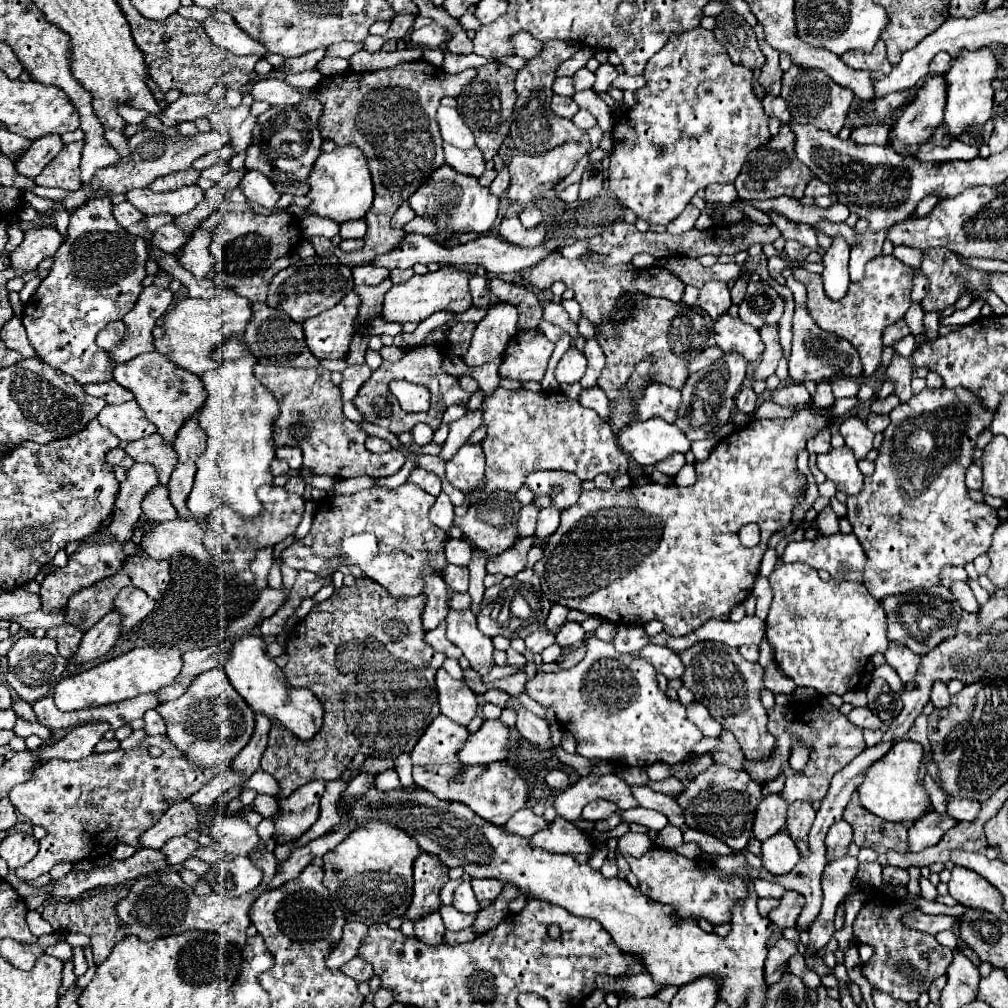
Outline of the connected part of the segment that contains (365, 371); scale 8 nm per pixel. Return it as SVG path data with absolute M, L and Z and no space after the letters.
M359 364L359 366L349 366L343 372L343 382L341 382L341 394L343 400L353 400L359 392L359 388L369 380L371 376L371 368L367 364Z

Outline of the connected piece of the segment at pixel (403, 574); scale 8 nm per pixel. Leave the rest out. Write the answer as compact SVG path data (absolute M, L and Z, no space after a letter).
M403 484L395 490L371 488L351 496L333 494L319 504L311 532L283 550L283 564L309 572L337 570L343 564L359 566L393 596L419 596L423 594L423 560L431 556L439 576L449 564L445 558L447 532L429 524L433 502L435 498L415 484Z

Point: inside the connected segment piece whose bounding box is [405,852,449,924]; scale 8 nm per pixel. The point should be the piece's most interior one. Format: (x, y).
(430, 875)

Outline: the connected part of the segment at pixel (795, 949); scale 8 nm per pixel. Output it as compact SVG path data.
M777 940L769 946L765 960L765 980L767 984L777 984L787 974L787 964L791 956L799 954L799 940Z

